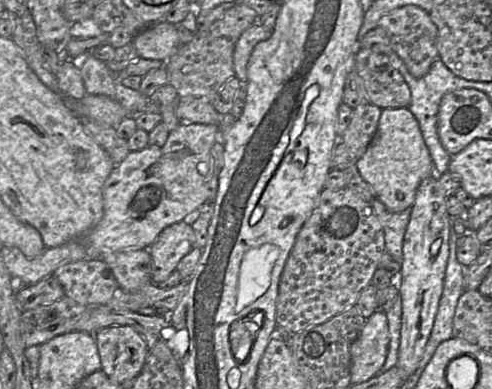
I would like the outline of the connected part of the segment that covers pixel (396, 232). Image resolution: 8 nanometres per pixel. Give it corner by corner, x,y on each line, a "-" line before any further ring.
374,198
371,204
384,231
385,251
401,265
404,235
409,223
411,208
401,212
392,212
377,198

